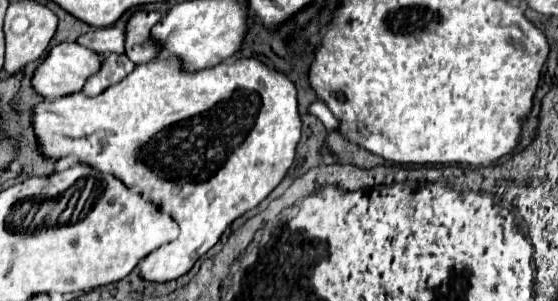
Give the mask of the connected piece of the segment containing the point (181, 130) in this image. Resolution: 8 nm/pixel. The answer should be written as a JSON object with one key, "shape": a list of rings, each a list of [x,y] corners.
{"shape":[[[157,56],[147,64],[135,66],[125,80],[107,88],[101,96],[91,98],[83,96],[83,92],[73,92],[35,104],[31,124],[37,148],[45,158],[61,160],[75,156],[81,164],[109,172],[129,190],[143,194],[153,208],[171,214],[181,226],[177,240],[151,252],[139,266],[141,276],[151,282],[169,282],[189,272],[191,266],[217,244],[235,218],[263,202],[293,164],[295,146],[301,136],[297,90],[293,82],[253,58],[237,58],[227,64],[185,74],[177,58]]]}

